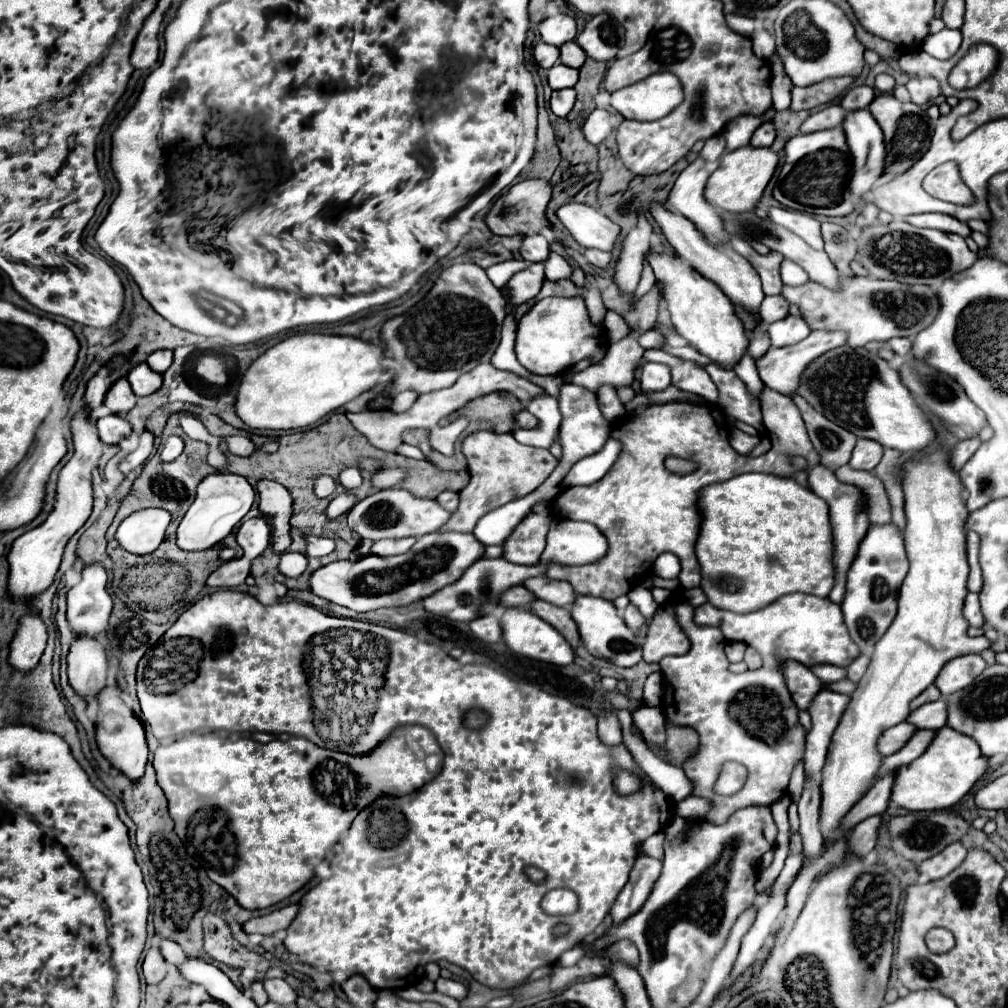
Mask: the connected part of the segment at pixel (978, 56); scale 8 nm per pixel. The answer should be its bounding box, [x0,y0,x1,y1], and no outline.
[948,44,997,90]

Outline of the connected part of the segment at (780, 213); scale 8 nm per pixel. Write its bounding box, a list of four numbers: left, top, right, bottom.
[771,208,823,250]

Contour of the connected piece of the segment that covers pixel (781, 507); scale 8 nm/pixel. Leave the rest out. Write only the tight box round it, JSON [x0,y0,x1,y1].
[695,474,833,614]

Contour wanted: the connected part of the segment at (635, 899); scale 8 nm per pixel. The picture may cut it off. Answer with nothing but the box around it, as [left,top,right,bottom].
[609,856,663,924]

